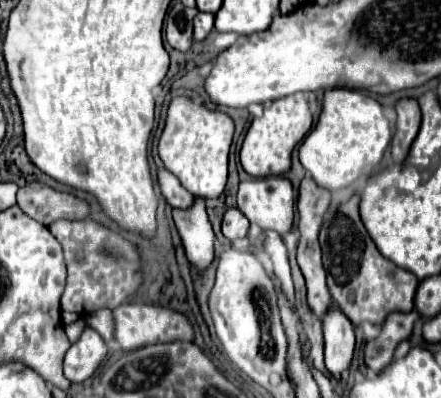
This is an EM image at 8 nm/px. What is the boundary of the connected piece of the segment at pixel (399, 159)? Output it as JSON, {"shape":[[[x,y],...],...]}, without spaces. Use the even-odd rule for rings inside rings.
{"shape":[[[401,99],[397,103],[397,133],[391,143],[391,155],[393,163],[403,163],[405,155],[409,153],[419,125],[421,125],[421,111],[415,99]]]}

